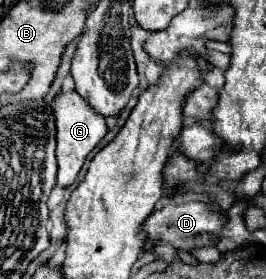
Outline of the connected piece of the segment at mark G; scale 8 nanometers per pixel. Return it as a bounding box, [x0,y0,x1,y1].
[54,91,106,187]

